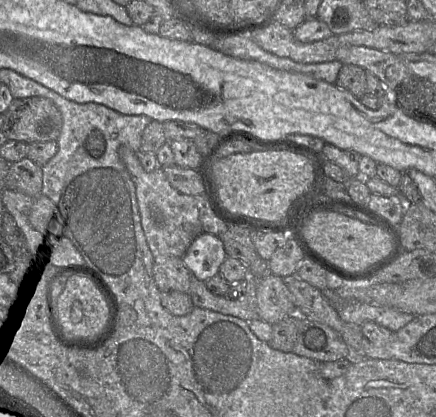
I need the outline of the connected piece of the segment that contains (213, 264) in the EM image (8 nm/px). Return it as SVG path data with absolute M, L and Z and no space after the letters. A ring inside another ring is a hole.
M203 233L197 236L182 257L193 277L201 281L219 274L219 268L227 258L220 237Z

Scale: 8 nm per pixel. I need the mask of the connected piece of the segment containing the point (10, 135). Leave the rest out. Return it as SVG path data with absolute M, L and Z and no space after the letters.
M32 96L13 99L4 113L2 131L8 140L26 142L56 141L63 125L63 118L57 106L48 98Z

